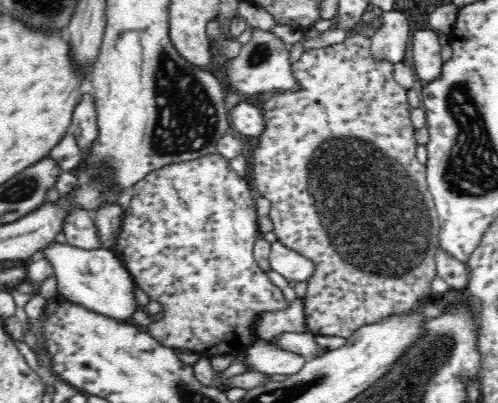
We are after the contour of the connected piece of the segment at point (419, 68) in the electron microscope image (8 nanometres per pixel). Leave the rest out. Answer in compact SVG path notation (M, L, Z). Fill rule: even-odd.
M432 29L417 30L412 34L412 58L419 84L433 82L440 76L445 64L441 57L441 35Z

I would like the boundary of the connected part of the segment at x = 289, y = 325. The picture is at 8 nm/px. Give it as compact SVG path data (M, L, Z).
M294 300L284 310L264 310L256 314L257 334L260 338L273 340L282 332L309 332L306 328L306 315L303 300Z

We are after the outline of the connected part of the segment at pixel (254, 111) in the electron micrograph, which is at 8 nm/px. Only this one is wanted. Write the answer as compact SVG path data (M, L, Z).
M240 100L232 108L227 108L232 130L244 136L260 136L264 130L264 115L255 100Z

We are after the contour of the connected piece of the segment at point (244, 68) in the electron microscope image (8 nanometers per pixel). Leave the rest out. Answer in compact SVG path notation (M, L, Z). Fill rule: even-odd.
M253 29L250 41L241 46L240 54L227 62L228 69L226 70L226 74L228 74L230 85L236 92L242 92L251 95L253 99L257 99L262 94L268 94L270 91L274 90L286 91L292 89L297 84L293 76L293 63L290 60L291 52L287 44L285 44L281 38L275 36L271 31Z

